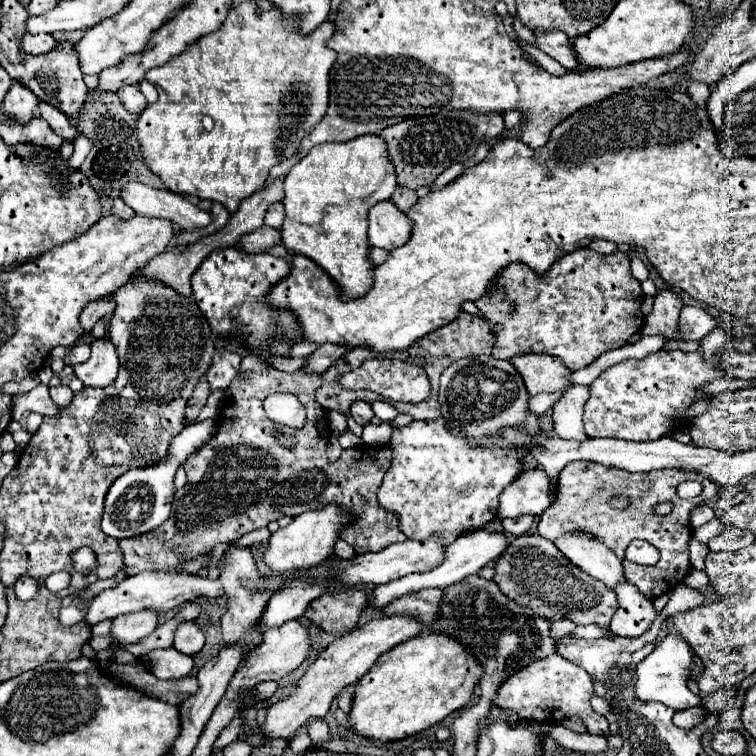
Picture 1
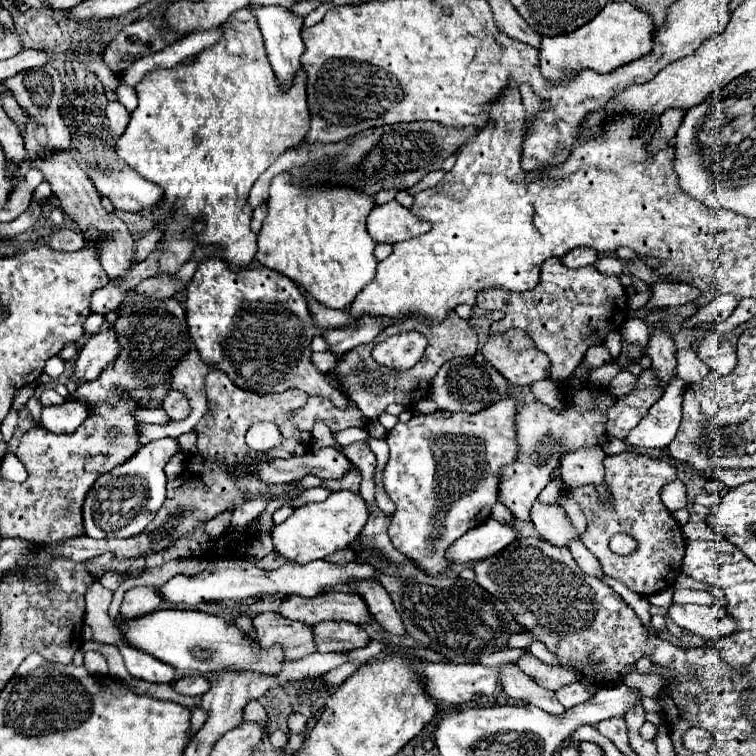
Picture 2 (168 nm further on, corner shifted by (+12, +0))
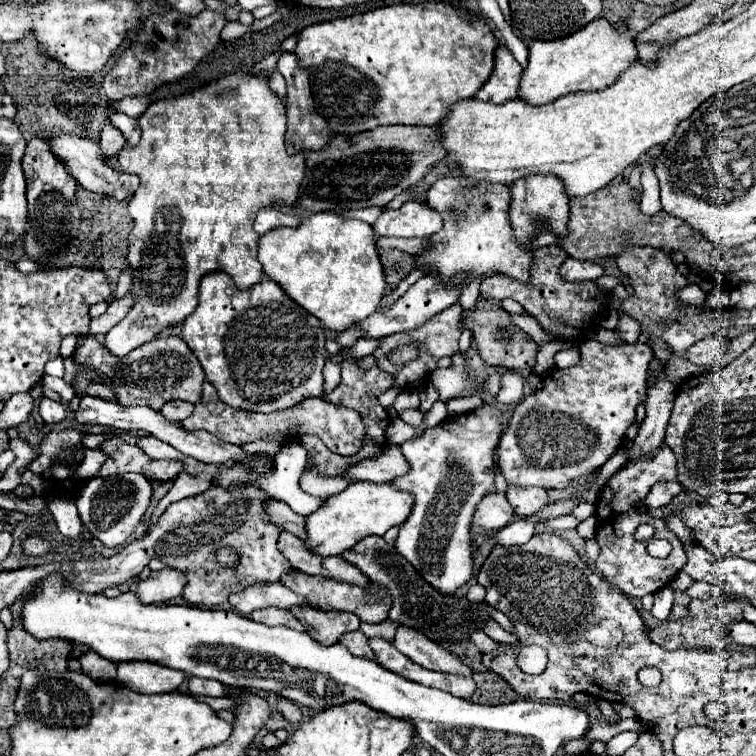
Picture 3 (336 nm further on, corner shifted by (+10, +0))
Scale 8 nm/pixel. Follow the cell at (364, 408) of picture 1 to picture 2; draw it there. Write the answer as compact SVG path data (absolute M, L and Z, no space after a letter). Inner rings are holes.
M220 256L204 258L198 264L194 278L186 286L186 320L202 360L214 362L230 376L232 382L236 382L236 386L252 392L284 392L288 388L298 388L306 394L328 398L336 408L348 406L348 398L310 362L310 342L316 334L316 326L312 324L312 316L300 288L284 274L272 272L272 268L260 264L242 270L230 270L228 262Z

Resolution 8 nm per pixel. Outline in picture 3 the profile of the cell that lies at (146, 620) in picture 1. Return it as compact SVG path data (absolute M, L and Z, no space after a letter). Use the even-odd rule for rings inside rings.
M164 566L162 570L152 572L146 580L142 580L138 584L136 596L144 604L164 604L172 598L182 596L182 590L184 590L186 582L188 580L186 580L184 572L180 572L176 568L170 568L170 566Z

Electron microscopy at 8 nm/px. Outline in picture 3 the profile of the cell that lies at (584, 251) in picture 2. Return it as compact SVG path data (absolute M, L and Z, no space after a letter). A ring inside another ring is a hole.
M566 258L566 262L560 266L560 276L570 282L584 282L584 280L596 280L604 274L602 266L598 266L592 260L576 260Z

